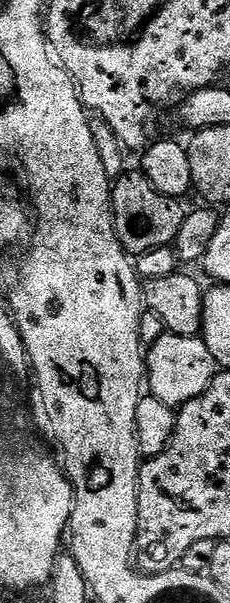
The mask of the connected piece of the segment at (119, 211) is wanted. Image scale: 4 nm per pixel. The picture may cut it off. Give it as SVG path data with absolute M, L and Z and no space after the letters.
M126 171L116 178L112 186L113 226L117 229L117 238L125 252L130 255L155 251L155 247L173 245L179 235L186 210L181 209L180 200L163 195L151 187L145 174L140 171Z

